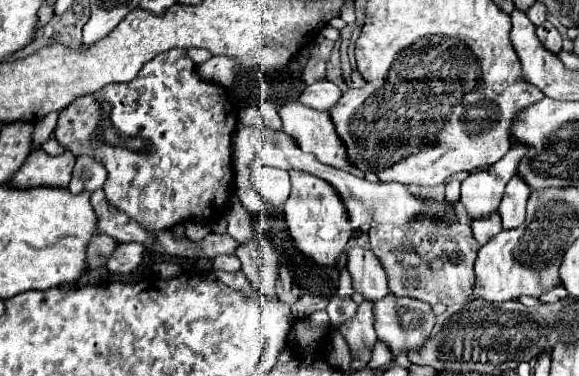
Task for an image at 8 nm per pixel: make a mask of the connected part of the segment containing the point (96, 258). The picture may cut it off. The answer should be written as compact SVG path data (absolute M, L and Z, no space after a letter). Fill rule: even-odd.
M98 234L92 236L92 242L88 244L88 266L90 268L100 268L106 264L108 256L114 252L116 242L106 236L106 234Z

